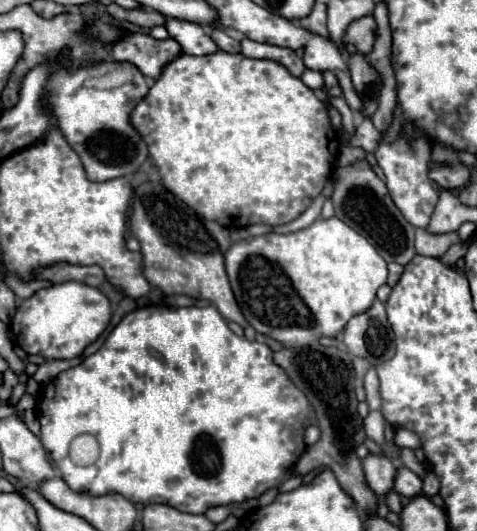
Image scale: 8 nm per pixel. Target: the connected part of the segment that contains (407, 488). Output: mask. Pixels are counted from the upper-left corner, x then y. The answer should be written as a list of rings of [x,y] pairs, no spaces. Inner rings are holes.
[[[402,466],[402,468],[398,470],[396,482],[394,482],[394,490],[396,490],[398,494],[402,494],[402,496],[408,496],[408,498],[418,496],[418,494],[422,492],[422,480],[420,480],[414,472],[410,472],[408,468]]]

